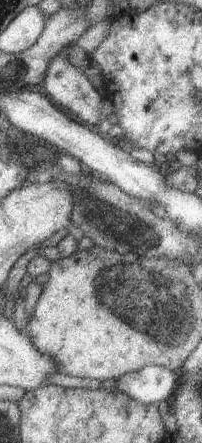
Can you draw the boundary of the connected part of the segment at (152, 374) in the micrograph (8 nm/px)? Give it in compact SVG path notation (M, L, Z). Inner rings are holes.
M148 365L140 370L122 374L118 380L115 380L113 389L118 390L118 392L124 392L136 402L141 402L144 405L158 404L162 400L169 402L178 389L178 376L178 373L173 370L168 370L161 366Z

